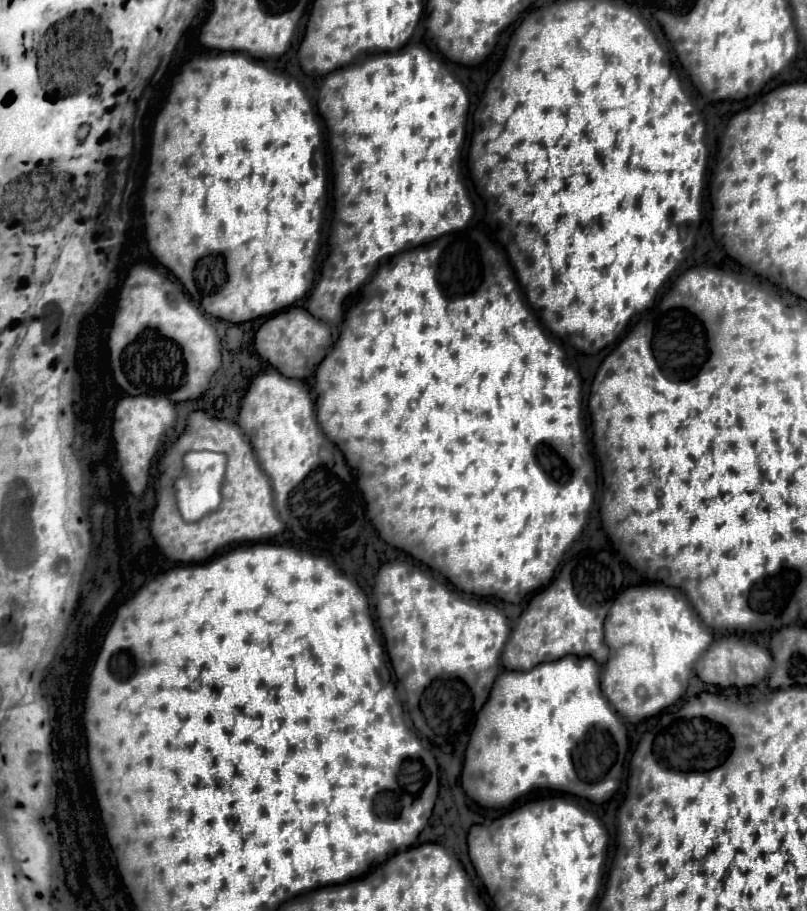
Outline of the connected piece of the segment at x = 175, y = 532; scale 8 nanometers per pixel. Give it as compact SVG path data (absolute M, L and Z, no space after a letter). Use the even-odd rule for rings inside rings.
M201 409L193 411L189 415L187 427L179 435L179 439L163 455L165 457L161 461L161 467L163 469L167 467L167 471L163 471L165 477L161 475L161 485L157 487L157 507L153 511L151 535L153 535L155 543L163 549L163 553L167 555L167 559L177 561L177 563L197 563L197 561L209 559L211 555L215 555L219 549L223 549L227 545L237 545L237 543L247 543L247 541L263 541L263 539L269 539L269 537L273 537L273 535L279 533L279 517L277 517L277 511L275 511L273 491L271 491L269 477L261 471L261 467L259 467L259 463L255 459L255 453L251 449L251 443L247 441L247 435L243 435L241 429L235 423L225 421L225 419L217 419L217 417L209 417ZM187 451L223 451L229 457L229 463L227 463L227 475L225 475L225 487L223 487L223 505L215 513L209 513L207 517L203 517L199 523L187 525L187 541L185 541L185 521L179 515L171 483L173 483L173 477L181 473L181 467L183 467L181 465L181 457Z

